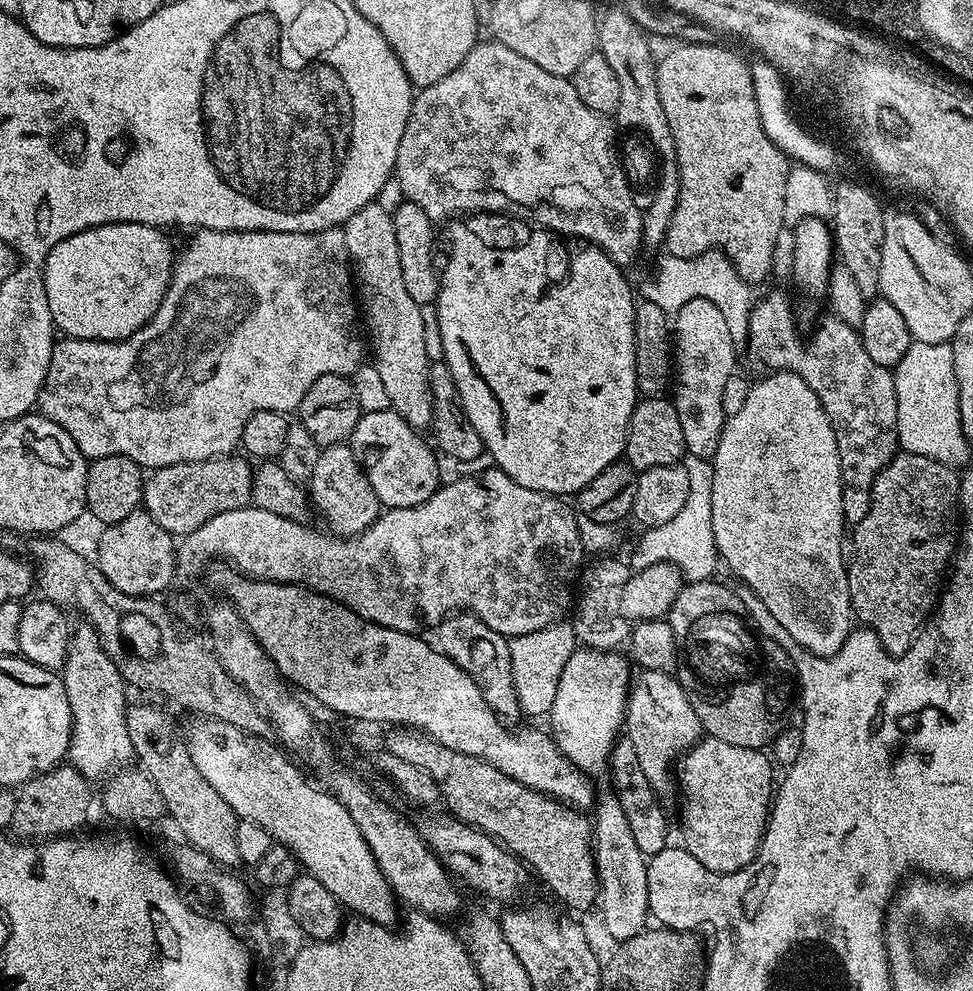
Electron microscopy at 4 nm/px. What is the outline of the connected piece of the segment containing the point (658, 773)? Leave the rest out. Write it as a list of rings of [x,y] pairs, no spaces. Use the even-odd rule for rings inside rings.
[[[645,671],[639,675],[628,693],[628,707],[624,713],[626,739],[634,746],[642,774],[646,774],[653,791],[658,797],[666,798],[674,792],[674,765],[701,739],[702,729],[694,706],[690,706],[686,688],[675,680],[675,675]]]

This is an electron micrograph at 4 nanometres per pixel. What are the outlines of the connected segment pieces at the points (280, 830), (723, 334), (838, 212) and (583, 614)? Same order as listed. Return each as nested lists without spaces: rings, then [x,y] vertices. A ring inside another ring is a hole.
[[[207,718],[195,722],[197,724],[189,726],[188,736],[186,732],[190,758],[194,766],[198,766],[198,774],[202,774],[202,778],[206,778],[206,782],[210,782],[218,794],[222,794],[226,806],[234,810],[237,818],[254,822],[270,833],[275,843],[287,846],[289,852],[296,855],[303,871],[318,878],[318,882],[322,882],[322,886],[326,886],[326,890],[330,890],[330,894],[334,894],[334,898],[347,911],[349,908],[357,917],[372,920],[376,924],[395,925],[398,901],[392,895],[392,888],[386,882],[382,870],[378,870],[378,862],[370,854],[370,848],[366,846],[346,806],[342,806],[342,802],[338,802],[331,793],[324,794],[314,788],[295,768],[297,765],[271,739],[248,736],[238,730],[238,726],[230,726],[230,722]]]
[[[694,298],[679,308],[672,322],[674,379],[672,382],[672,401],[678,410],[678,420],[682,425],[682,434],[687,453],[711,459],[718,446],[718,438],[724,429],[726,411],[724,412],[724,392],[734,370],[734,351],[736,345],[730,338],[726,318],[722,310],[706,298]]]
[[[860,184],[835,185],[830,209],[832,220],[830,227],[834,237],[838,256],[842,259],[842,267],[854,274],[854,282],[858,282],[858,290],[862,290],[865,298],[872,298],[880,290],[880,271],[882,270],[882,234],[884,233],[884,217],[886,209],[880,200],[868,188]]]
[[[600,556],[583,567],[572,607],[574,616],[570,623],[577,641],[596,651],[613,651],[630,636],[630,622],[622,611],[622,594],[632,572],[623,559],[620,561],[614,557]]]

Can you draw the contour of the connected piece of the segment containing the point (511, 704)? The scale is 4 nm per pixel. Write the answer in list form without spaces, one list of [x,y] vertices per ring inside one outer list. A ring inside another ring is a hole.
[[[471,614],[449,615],[448,619],[436,625],[434,635],[440,639],[438,641],[440,651],[474,678],[474,682],[482,690],[482,698],[486,698],[486,706],[490,706],[490,710],[494,710],[496,717],[505,724],[515,725],[519,721],[516,719],[521,719],[522,713],[518,694],[514,690],[509,637],[490,630],[486,622]]]

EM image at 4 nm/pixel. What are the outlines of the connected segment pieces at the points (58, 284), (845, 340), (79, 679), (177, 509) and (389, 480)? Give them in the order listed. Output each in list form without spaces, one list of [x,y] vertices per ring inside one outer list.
[[[103,224],[58,242],[44,260],[42,275],[53,325],[74,340],[125,340],[150,322],[172,281],[174,251],[159,227],[150,224]]]
[[[772,292],[755,301],[750,322],[748,323],[748,356],[756,364],[768,368],[764,370],[784,370],[798,374],[818,394],[824,404],[826,414],[834,426],[834,434],[838,442],[838,458],[842,470],[842,510],[845,521],[854,526],[870,514],[872,487],[878,474],[887,466],[892,457],[897,455],[898,441],[898,398],[896,397],[896,378],[889,369],[878,366],[870,354],[866,354],[864,344],[860,340],[857,329],[852,328],[842,318],[826,314],[820,320],[820,325],[812,332],[812,337],[805,342],[796,333],[796,316],[792,313],[792,304],[784,292]]]
[[[87,622],[81,625],[77,632],[75,629],[68,637],[66,662],[62,669],[64,689],[66,698],[70,702],[72,715],[72,746],[68,749],[67,759],[71,767],[77,768],[89,782],[100,782],[113,770],[127,765],[133,759],[130,734],[126,730],[126,714],[130,707],[130,700],[124,697],[126,681],[122,675],[121,665],[108,657],[108,651],[105,650],[104,643],[100,641],[95,628]]]
[[[229,454],[215,456],[212,460],[203,460],[202,462],[171,464],[165,468],[157,468],[154,474],[147,477],[144,485],[143,511],[148,512],[150,518],[154,518],[158,522],[158,526],[162,526],[162,530],[169,532],[173,538],[189,536],[194,530],[198,530],[198,526],[210,522],[210,518],[214,518],[214,514],[226,514],[226,510],[249,507],[252,499],[254,468],[247,462],[249,463],[243,455]]]
[[[391,410],[363,413],[358,426],[354,426],[350,447],[385,509],[418,506],[441,487],[437,453],[433,445],[429,441],[428,445],[420,436],[423,435],[417,429],[410,427],[397,412]]]

